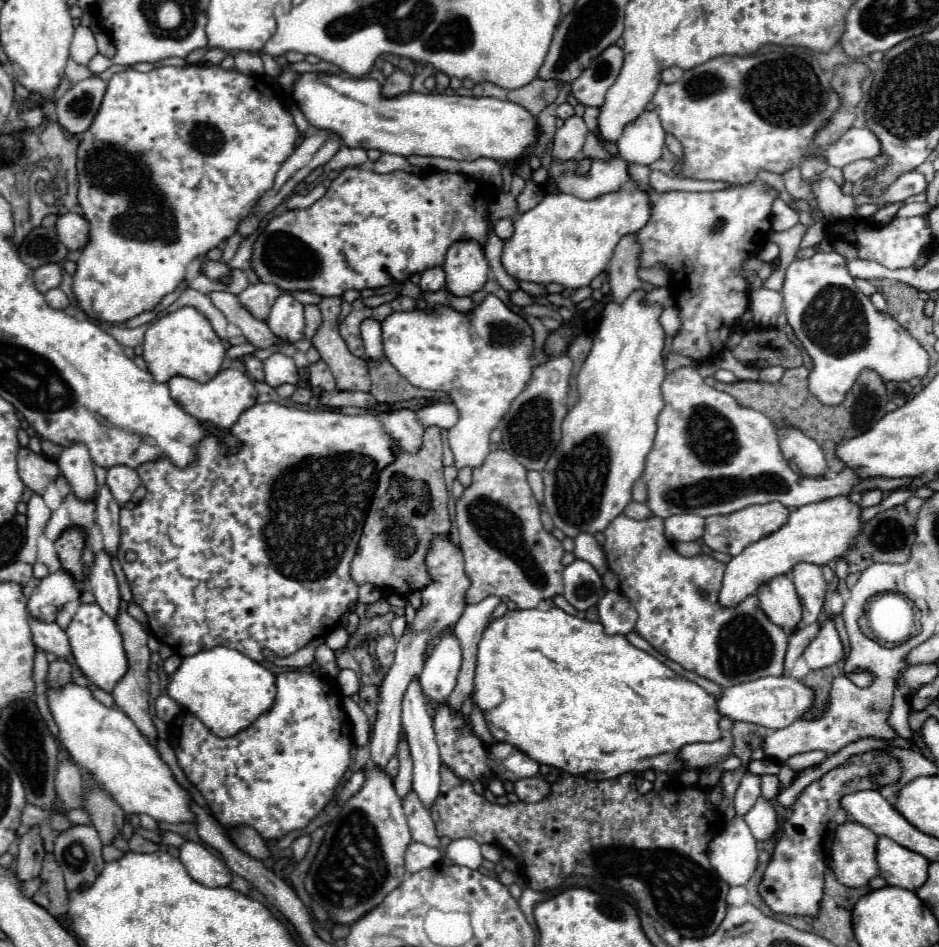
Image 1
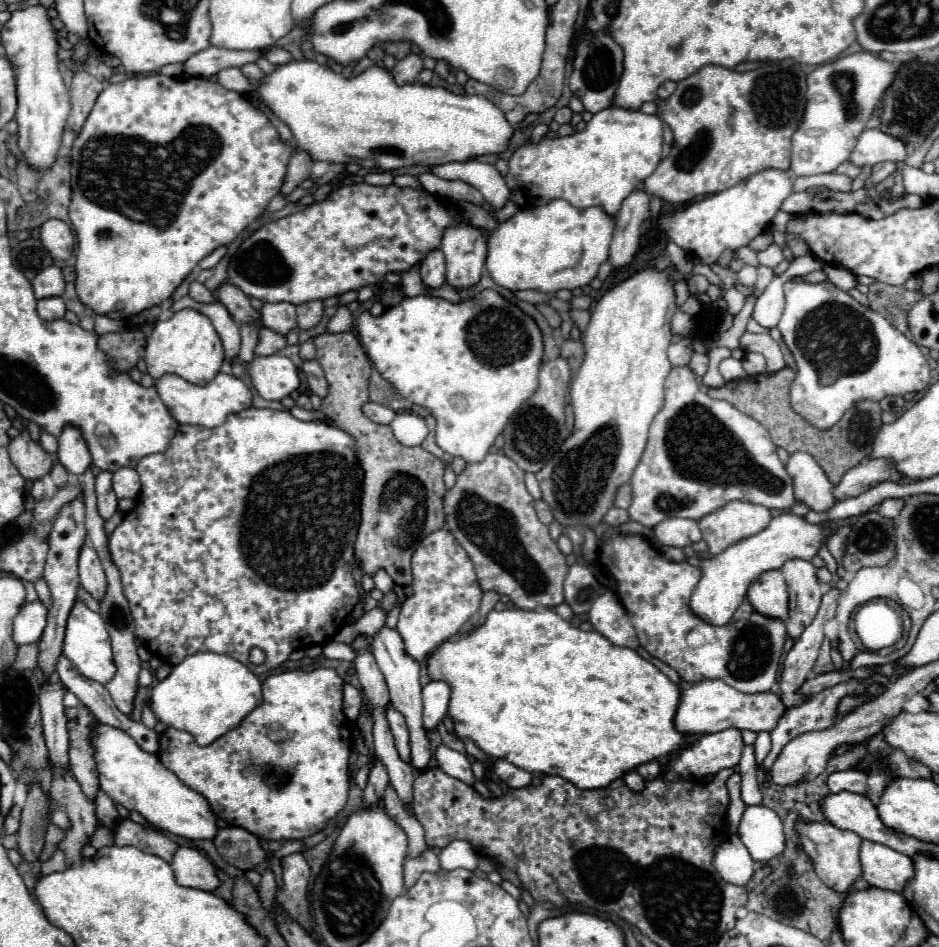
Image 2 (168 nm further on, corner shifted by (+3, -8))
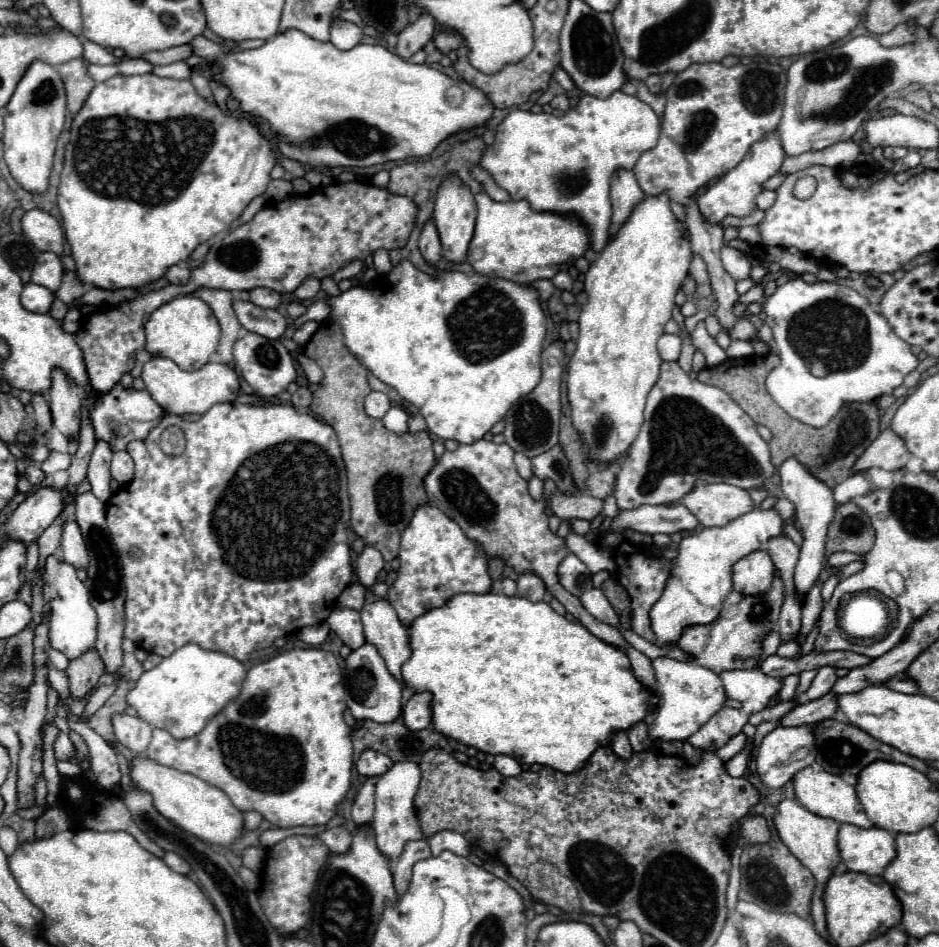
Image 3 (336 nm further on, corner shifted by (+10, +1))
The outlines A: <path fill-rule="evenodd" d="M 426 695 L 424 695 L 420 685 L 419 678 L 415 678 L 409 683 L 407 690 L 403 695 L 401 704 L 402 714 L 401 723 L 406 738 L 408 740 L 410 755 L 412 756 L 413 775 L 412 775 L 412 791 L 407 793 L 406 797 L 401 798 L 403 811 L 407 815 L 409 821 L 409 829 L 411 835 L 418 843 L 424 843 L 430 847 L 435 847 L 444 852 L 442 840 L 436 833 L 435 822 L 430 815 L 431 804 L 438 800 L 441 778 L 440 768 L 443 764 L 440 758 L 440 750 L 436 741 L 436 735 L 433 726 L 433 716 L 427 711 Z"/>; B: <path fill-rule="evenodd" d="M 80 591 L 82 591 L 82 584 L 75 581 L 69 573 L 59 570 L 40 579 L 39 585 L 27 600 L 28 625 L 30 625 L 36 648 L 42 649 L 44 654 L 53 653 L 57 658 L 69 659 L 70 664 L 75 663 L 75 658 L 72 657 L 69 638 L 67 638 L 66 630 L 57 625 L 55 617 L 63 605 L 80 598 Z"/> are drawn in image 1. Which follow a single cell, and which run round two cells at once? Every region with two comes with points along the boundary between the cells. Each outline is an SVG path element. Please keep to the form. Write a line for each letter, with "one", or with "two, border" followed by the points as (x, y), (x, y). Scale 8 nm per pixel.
A: two, border (412, 789), (422, 804), (429, 808)
B: two, border (28, 616), (33, 616), (48, 623), (54, 622)

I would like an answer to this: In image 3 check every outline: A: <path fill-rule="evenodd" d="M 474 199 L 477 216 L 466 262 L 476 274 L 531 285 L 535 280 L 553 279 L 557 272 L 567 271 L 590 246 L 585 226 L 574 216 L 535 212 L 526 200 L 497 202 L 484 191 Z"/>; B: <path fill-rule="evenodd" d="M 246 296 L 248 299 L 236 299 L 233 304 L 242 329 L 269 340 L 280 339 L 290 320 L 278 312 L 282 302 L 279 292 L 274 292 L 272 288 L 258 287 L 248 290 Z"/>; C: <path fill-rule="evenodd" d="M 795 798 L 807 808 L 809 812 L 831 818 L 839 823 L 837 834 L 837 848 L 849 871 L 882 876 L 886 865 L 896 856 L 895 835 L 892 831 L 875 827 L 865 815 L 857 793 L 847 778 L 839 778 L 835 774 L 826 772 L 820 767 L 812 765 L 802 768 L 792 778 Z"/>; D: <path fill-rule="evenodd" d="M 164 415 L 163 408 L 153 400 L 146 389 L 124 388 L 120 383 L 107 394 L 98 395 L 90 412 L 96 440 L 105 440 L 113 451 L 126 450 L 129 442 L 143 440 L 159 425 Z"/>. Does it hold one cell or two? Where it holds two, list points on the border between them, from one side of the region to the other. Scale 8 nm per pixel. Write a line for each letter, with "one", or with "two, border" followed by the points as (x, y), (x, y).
A: one
B: two, border (247, 299), (261, 307), (277, 309)
C: two, border (839, 823), (852, 823), (860, 827), (874, 825)
D: one

